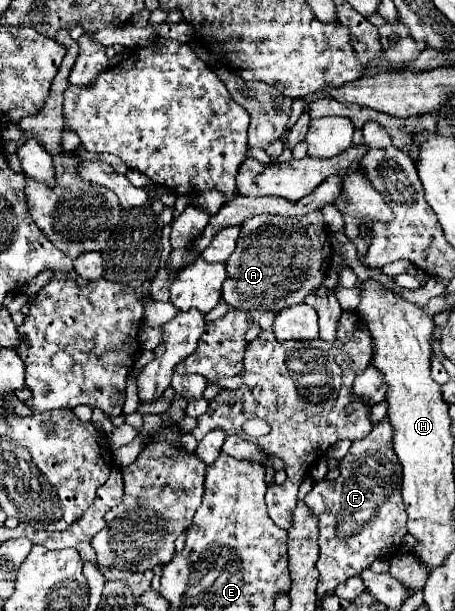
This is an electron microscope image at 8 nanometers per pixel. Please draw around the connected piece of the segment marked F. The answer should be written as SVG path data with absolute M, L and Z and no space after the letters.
M385 416L366 438L352 442L350 452L340 460L338 466L340 476L336 480L314 482L312 490L304 498L310 512L318 518L318 530L320 530L320 538L318 538L320 558L316 562L316 568L320 572L320 580L316 588L318 594L332 594L338 584L356 576L362 568L368 568L376 558L392 558L400 550L402 538L406 536L406 508L400 494L402 464L398 462L398 456L392 450L392 438L394 438L394 428L390 426Z

